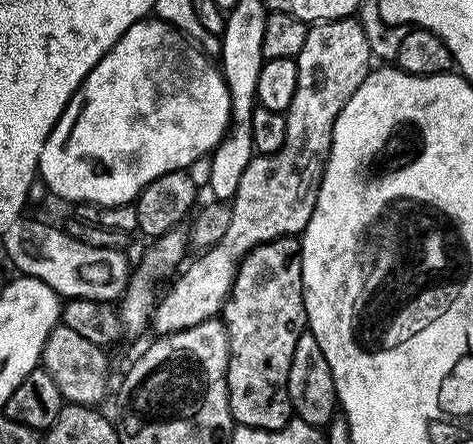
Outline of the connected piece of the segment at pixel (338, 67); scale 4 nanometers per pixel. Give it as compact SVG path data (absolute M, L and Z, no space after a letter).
M341 17L337 21L310 24L307 40L303 43L303 51L299 51L295 60L299 67L299 87L295 91L295 99L291 99L291 107L284 112L287 119L285 145L274 153L254 156L247 164L237 194L231 200L233 207L231 223L227 223L223 239L219 239L219 243L215 243L209 249L198 252L197 258L193 262L190 260L180 270L182 273L178 275L177 282L166 293L164 290L160 294L157 304L153 307L151 329L152 332L155 331L154 334L178 333L187 327L193 327L195 323L214 320L229 297L238 265L256 245L280 237L297 237L304 233L315 211L319 187L325 174L325 164L329 161L335 119L339 119L339 111L347 107L347 99L351 99L351 95L359 91L363 79L371 72L371 64L369 65L371 54L365 29L360 20L347 17Z

